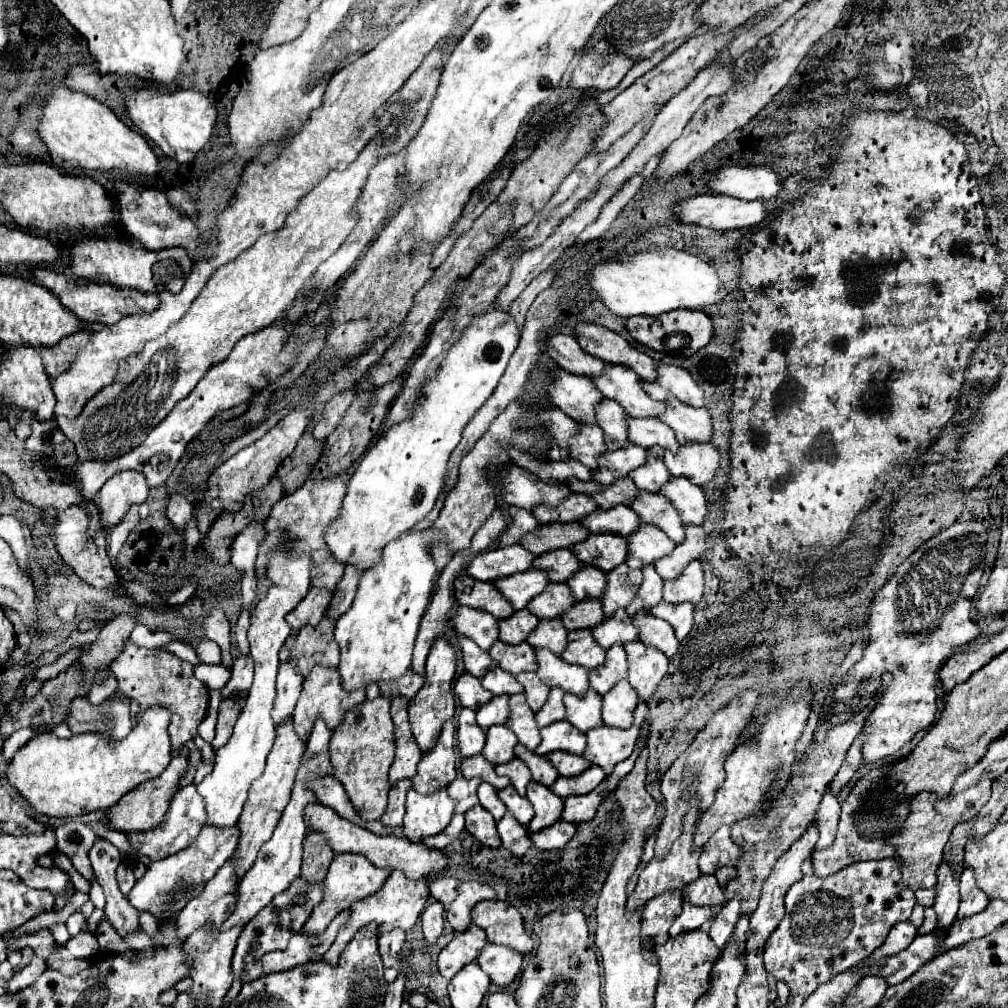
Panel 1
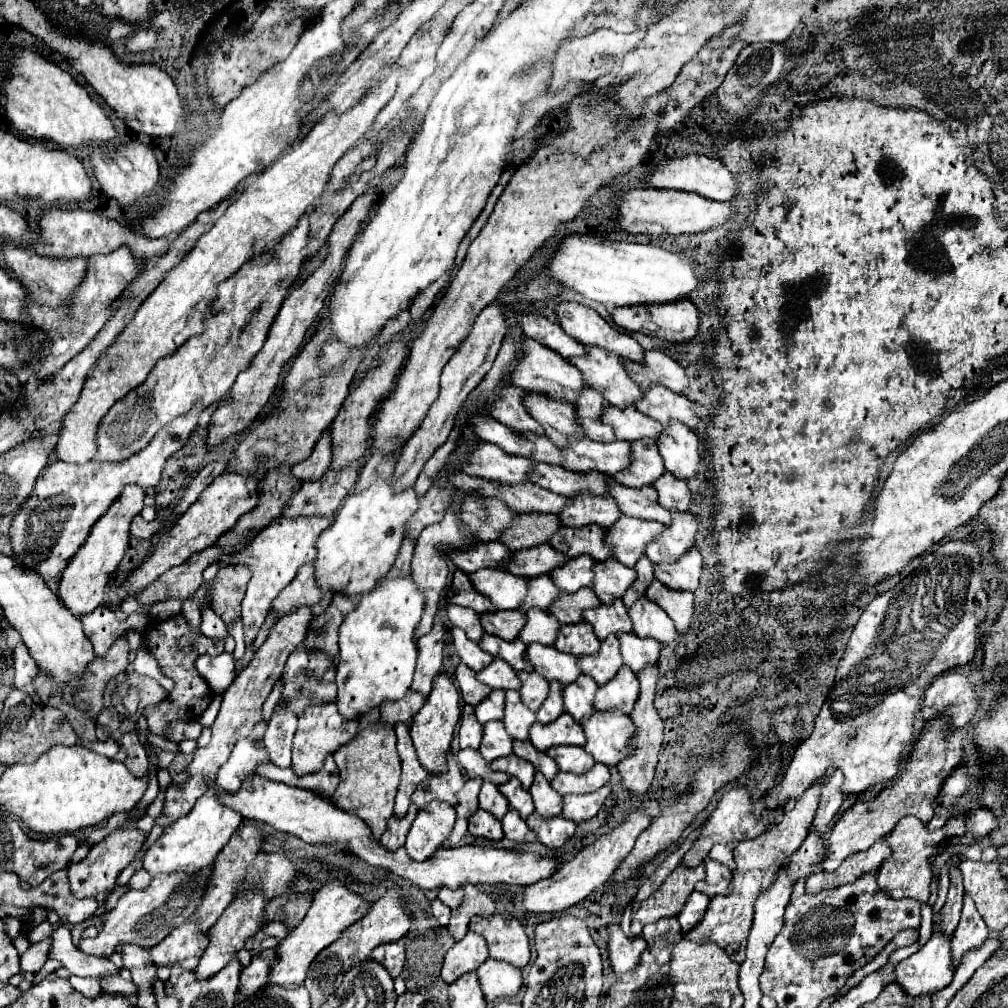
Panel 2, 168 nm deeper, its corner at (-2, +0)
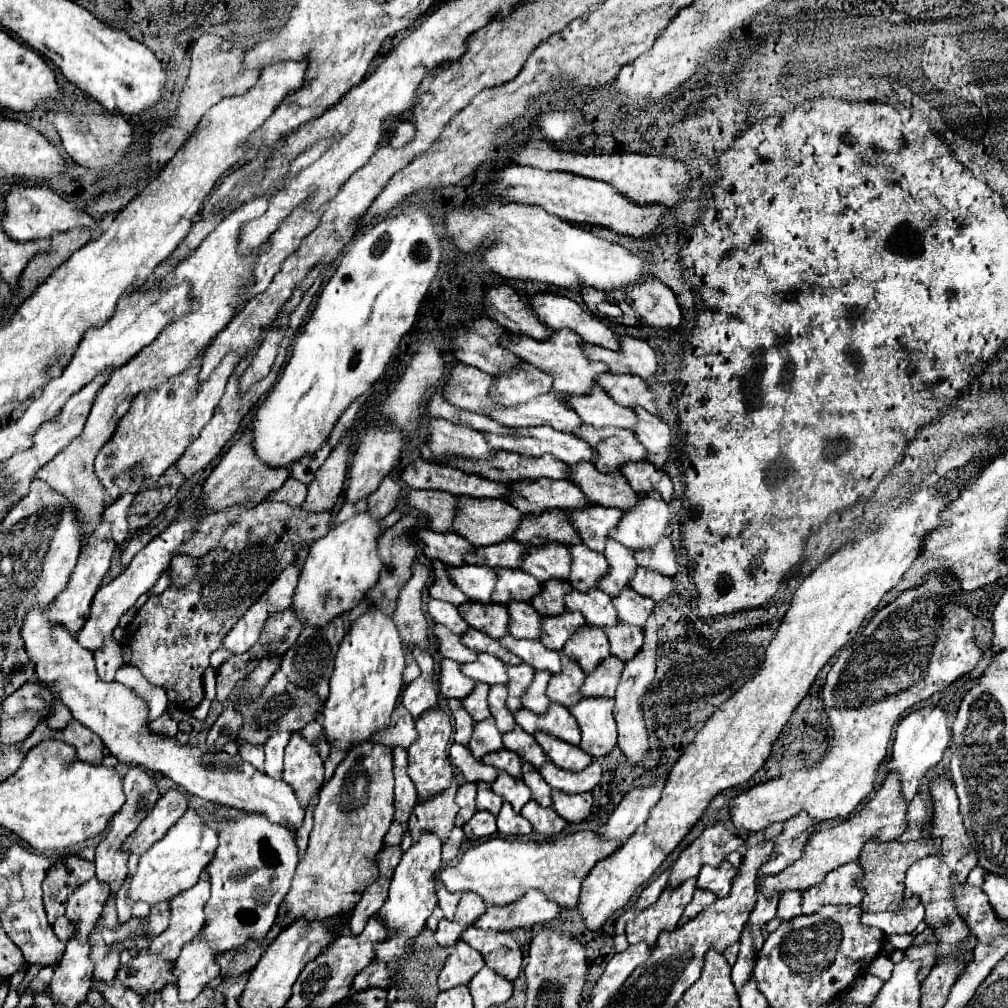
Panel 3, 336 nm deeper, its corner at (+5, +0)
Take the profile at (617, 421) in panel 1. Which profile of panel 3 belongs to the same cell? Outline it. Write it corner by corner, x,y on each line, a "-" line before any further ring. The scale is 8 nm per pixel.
555,391
535,397
525,405
517,405
517,409
497,407
493,409
493,413
489,413
489,417
501,421
501,425
513,425
513,427
551,425
553,429
565,433
573,433
575,429
581,427
581,419
577,417
577,413
557,399

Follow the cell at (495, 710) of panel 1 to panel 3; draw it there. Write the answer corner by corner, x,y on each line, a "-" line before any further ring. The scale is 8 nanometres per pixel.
475,683
475,689
469,693
469,697
461,699
461,705
465,705
465,709
473,717
473,721
483,721
483,719
491,717
489,705
487,705
487,693
489,693
489,685

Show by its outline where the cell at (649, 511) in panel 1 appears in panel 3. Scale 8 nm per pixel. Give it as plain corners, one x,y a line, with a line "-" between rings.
589,461
569,467
569,473
573,473
573,483
585,493
585,497
589,497
589,501
623,511
637,503
637,493
621,473
599,473

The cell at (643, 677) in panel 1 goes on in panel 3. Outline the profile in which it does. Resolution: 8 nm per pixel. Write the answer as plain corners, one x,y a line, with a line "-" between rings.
619,623
619,625
603,629
603,631
609,637
611,655
619,657
621,661
629,661
631,657
635,657
643,645
643,629
637,629
635,625

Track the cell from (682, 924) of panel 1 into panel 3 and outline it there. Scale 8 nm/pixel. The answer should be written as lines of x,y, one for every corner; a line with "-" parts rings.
697,889
695,895
693,895
693,899
691,899
691,903
685,907
685,911
683,911
681,919
679,919
679,925
685,925
689,919
697,917
697,915
699,915
707,905
711,905
715,899
717,899
717,895
713,895
713,893
709,893
709,891
703,891
703,889

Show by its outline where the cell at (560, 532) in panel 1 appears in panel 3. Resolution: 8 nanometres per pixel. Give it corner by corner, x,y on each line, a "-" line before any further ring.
457,497
457,517
453,531
471,545
483,547
507,541
521,521
521,511
505,501
477,501
477,497

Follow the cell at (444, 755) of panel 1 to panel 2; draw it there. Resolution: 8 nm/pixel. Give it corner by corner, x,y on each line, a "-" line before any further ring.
448,751
448,773
426,777
412,793
412,803
418,809
428,805
432,799
446,801
448,805
456,805
456,791
462,785
464,785
464,779
462,779
462,771
456,761
456,755

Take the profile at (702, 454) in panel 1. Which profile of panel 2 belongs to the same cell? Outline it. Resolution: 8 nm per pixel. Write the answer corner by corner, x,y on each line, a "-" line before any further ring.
670,421
664,435
658,437
658,449
664,459
666,471
670,471
676,479
692,479
702,461
700,439
694,431
680,421

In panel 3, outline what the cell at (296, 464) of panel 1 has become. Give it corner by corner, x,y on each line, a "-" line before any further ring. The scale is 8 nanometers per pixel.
235,505
231,509
225,509
225,511
219,511
219,513
211,513
205,519
201,519
201,525
197,525
197,533
193,533
193,537
189,541
185,541
185,545
181,545
181,553
177,553
177,555
205,557
205,553
209,553
219,543
219,539
225,533
225,529
245,509
247,507
243,507
243,505

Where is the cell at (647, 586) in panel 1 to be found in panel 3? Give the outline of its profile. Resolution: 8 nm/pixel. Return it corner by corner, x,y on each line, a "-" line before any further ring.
611,537
607,541
607,545
605,545
605,553
603,555
609,561
609,577
605,577
605,581
601,581
599,589
609,593
611,597
615,597
615,595
621,593
621,589
633,577
633,573
637,569
637,563
635,563
631,551
625,549
621,543
617,543

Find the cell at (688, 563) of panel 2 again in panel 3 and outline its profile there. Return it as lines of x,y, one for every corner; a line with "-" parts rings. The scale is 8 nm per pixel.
661,537
661,541
653,547
647,549
645,553
635,553
631,551
633,557
637,557
637,565
661,571
667,577
673,577
677,573
677,561
675,561
675,549
667,537

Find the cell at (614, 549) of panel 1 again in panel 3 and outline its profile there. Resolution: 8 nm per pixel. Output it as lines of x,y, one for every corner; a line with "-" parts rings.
553,509
553,513
541,513
541,517
523,517
525,521
521,521
517,533
513,533
513,539
521,541
523,545
543,545
547,541
557,541
561,545
581,543
567,515
557,513
557,509

